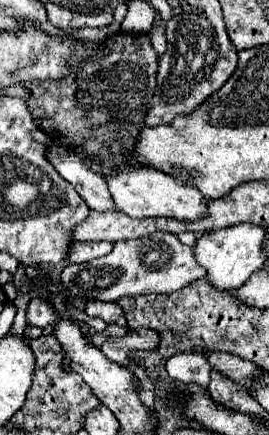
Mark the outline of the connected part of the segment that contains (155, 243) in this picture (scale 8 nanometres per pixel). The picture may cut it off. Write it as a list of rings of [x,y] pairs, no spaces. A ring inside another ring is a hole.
[[[154,232],[146,240],[126,240],[114,244],[114,250],[108,256],[96,258],[86,264],[66,266],[62,272],[62,286],[72,298],[116,302],[122,296],[168,294],[204,276],[206,270],[198,266],[192,248],[184,246],[170,232]]]

